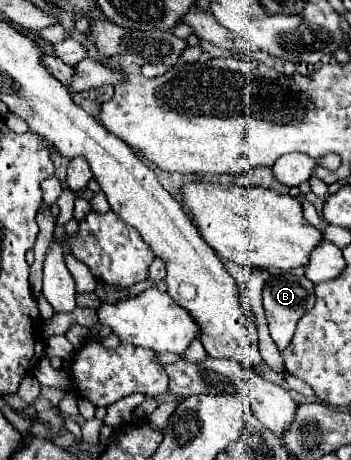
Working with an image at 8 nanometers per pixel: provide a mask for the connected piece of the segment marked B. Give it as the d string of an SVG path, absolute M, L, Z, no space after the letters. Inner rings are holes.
M282 272L282 274L276 274L270 280L266 280L266 284L262 288L262 298L264 298L264 310L266 310L270 336L276 342L276 346L280 350L284 350L288 346L288 342L292 340L296 322L304 316L308 306L312 308L314 284L306 276L298 276L298 274L292 274L292 272Z

